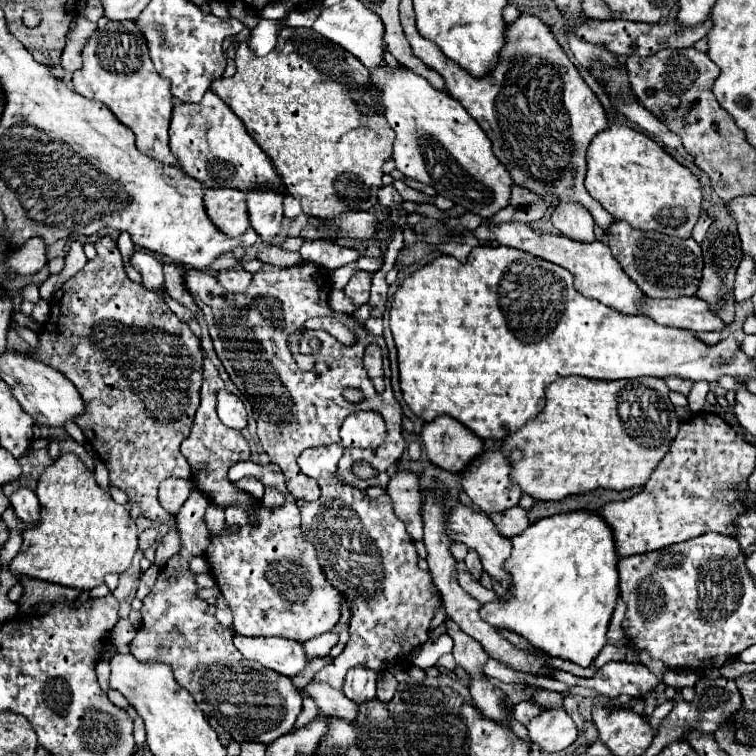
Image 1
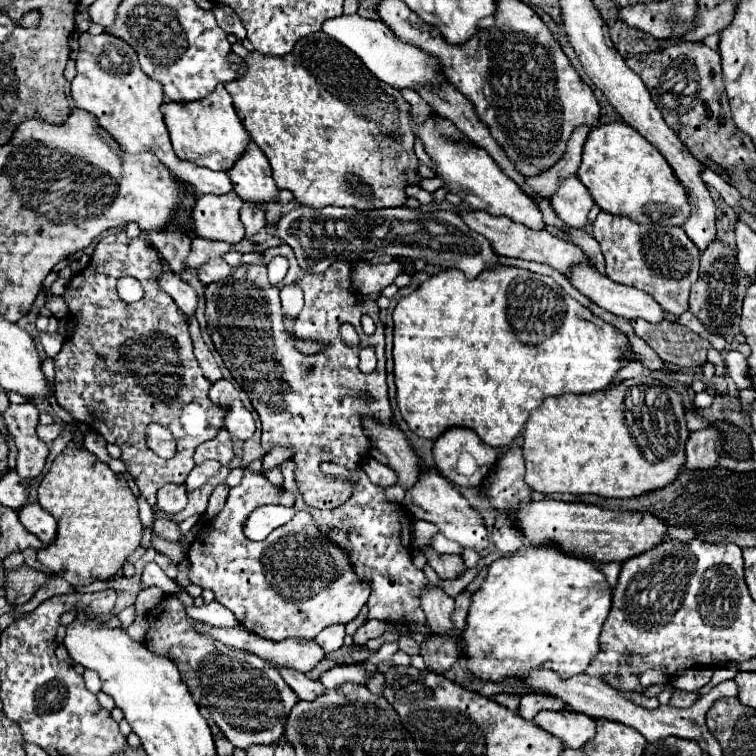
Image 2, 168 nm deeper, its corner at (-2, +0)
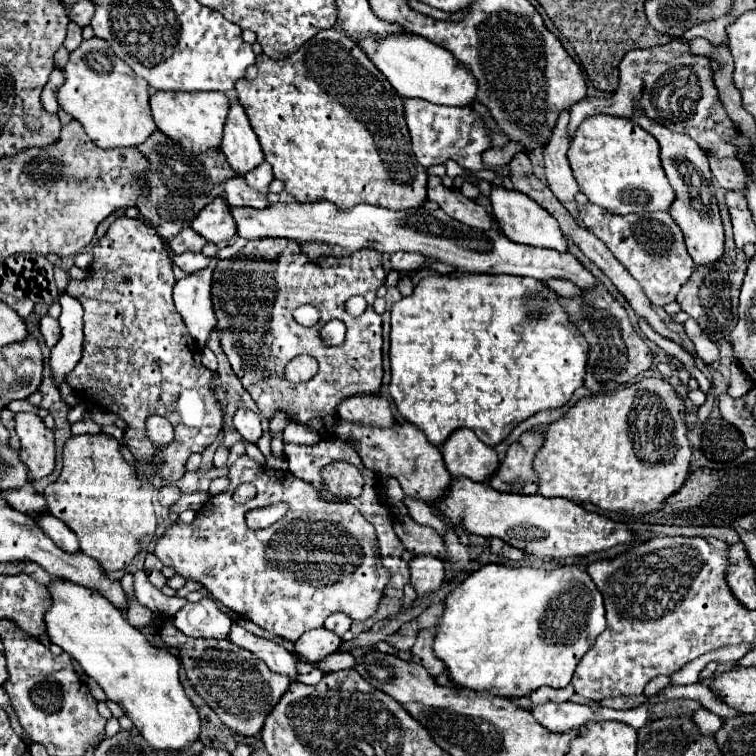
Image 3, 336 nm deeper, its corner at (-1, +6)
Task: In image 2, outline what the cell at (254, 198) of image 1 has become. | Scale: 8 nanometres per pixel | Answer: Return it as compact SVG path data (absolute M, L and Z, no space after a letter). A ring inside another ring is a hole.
M250 143L248 151L236 161L228 175L232 179L234 191L244 203L264 207L278 203L280 189L272 179L270 163L254 143Z

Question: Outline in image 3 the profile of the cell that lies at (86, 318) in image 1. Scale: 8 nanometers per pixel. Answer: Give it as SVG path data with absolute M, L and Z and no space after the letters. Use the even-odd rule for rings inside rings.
M119 217L111 223L107 233L93 245L93 265L89 267L89 279L71 281L67 291L75 299L81 301L85 309L85 341L83 341L83 357L77 367L69 373L67 383L77 391L77 395L103 411L111 411L119 415L125 423L125 445L131 449L135 459L143 469L151 469L159 479L177 481L185 473L185 461L191 453L203 453L207 445L211 445L219 431L223 429L223 415L213 397L209 381L213 373L201 363L201 347L191 339L181 315L175 311L171 287L175 285L171 255L163 239L155 235L155 227L143 223L141 219ZM151 415L161 415L169 419L175 429L175 437L165 447L155 447L145 431L145 421ZM159 453L163 457L163 465L153 465L151 457Z

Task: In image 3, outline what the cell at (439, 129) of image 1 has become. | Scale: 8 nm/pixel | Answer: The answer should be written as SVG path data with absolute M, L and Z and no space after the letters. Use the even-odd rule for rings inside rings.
M493 187L491 205L493 205L493 215L495 215L501 231L513 243L523 243L523 245L531 245L531 247L547 247L547 249L555 249L559 253L569 251L567 237L561 233L557 219L551 213L547 213L543 207L539 207L539 203L535 203L527 195L523 195L519 191L507 191L503 187Z

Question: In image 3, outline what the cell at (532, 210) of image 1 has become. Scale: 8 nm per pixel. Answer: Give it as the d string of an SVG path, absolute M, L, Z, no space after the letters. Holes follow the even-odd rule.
M673 39L663 47L629 51L619 67L623 67L621 85L609 99L585 97L571 107L571 135L585 117L607 113L631 119L631 115L641 109L649 119L665 125L667 129L687 133L703 151L715 153L717 157L735 157L735 147L731 143L731 135L735 135L733 121L717 99L709 59L691 55L687 41Z

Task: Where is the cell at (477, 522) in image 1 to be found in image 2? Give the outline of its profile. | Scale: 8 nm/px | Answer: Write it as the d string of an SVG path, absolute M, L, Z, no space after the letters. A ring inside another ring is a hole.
M428 471L426 475L418 477L418 483L404 497L404 507L412 517L434 523L444 537L460 543L460 547L464 549L484 551L490 545L490 533L480 513L468 503L466 497L458 493L458 489L450 481L446 481L436 471Z

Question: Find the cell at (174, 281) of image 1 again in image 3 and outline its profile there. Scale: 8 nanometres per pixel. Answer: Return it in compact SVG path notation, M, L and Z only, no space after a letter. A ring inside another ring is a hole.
M159 129L153 131L149 139L141 143L137 149L151 163L151 171L147 171L145 177L139 177L143 185L149 187L149 195L137 203L137 209L151 225L155 225L157 233L163 239L177 235L215 197L225 199L223 179L237 177L235 171L231 171L231 165L227 163L227 157L223 155L223 151L219 151L219 147L205 151L203 155L191 155L191 151L183 151L179 143L171 141Z

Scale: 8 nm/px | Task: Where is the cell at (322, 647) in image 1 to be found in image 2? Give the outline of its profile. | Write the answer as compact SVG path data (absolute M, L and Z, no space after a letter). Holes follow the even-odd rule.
M330 625L328 629L320 631L320 633L314 637L314 641L316 641L326 653L330 653L330 651L336 651L336 649L342 647L344 635L346 635L346 633L344 633L344 625Z

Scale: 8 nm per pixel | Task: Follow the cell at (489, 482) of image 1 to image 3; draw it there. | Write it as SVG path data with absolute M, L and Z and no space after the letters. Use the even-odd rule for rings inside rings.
M525 431L515 443L509 445L505 459L491 477L489 485L503 493L535 495L539 491L539 477L533 469L533 459L539 447L543 447L543 433Z

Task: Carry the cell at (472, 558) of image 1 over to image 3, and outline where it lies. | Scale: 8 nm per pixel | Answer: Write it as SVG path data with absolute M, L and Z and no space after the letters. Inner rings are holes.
M421 631L419 633L417 643L411 649L411 661L423 665L433 677L437 677L437 675L441 675L445 671L445 665L441 663L441 659L437 659L433 655L433 649L431 649L433 637L435 637L435 631Z

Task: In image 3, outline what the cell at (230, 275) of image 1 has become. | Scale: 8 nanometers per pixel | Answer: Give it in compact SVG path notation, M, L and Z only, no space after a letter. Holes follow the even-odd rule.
M191 251L173 257L173 265L181 267L185 273L195 273L195 271L203 269L209 261L211 261L211 259L205 257L203 253L191 253Z

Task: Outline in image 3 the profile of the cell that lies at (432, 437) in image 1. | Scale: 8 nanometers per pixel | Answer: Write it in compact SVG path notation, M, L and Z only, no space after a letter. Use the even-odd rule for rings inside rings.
M471 429L455 431L441 447L447 471L453 477L469 477L471 481L487 481L497 465L497 453L493 447L487 447Z

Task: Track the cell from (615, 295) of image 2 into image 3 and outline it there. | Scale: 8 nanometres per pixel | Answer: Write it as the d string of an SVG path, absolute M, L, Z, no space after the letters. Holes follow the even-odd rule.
M277 203L267 209L253 207L231 207L231 215L237 223L237 235L245 239L263 239L263 237L287 237L295 239L301 249L311 257L319 259L323 255L349 255L359 249L375 249L379 253L397 253L397 251L417 251L425 257L443 261L457 267L459 271L477 271L477 273L507 273L523 275L533 279L563 277L573 281L577 287L593 287L593 273L583 267L571 253L557 253L553 249L527 247L509 241L497 227L479 231L451 219L441 209L407 209L407 211L389 211L375 205L355 205L349 211L339 211L333 203Z

